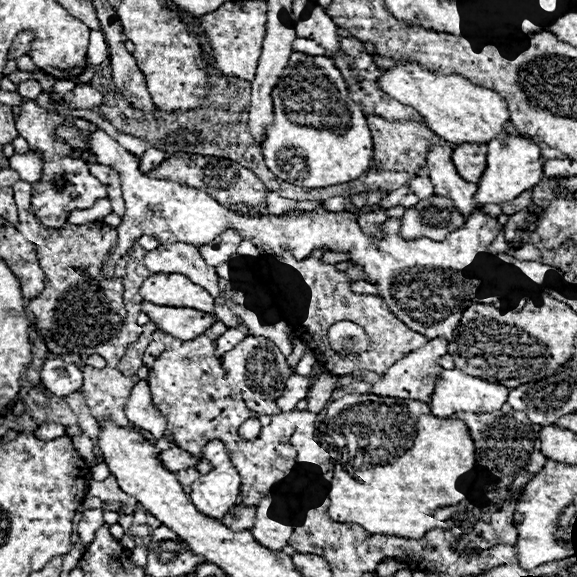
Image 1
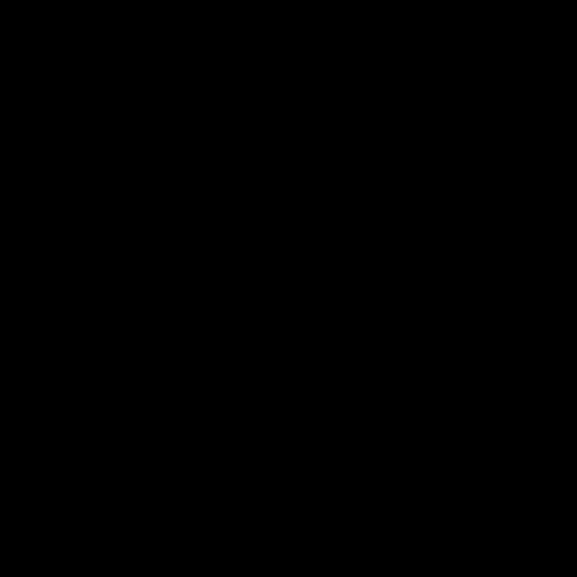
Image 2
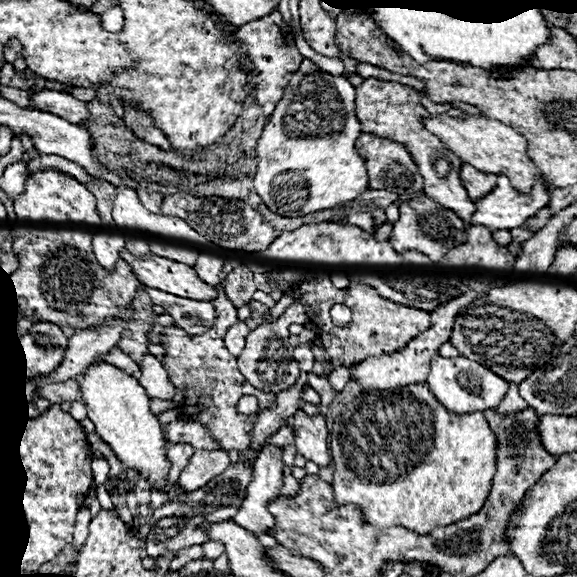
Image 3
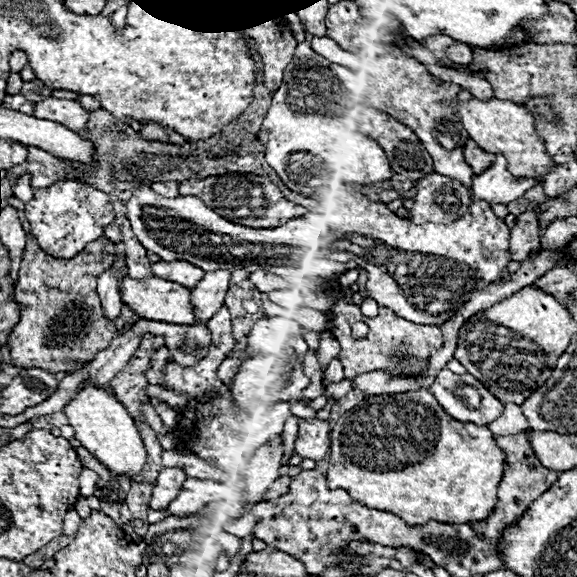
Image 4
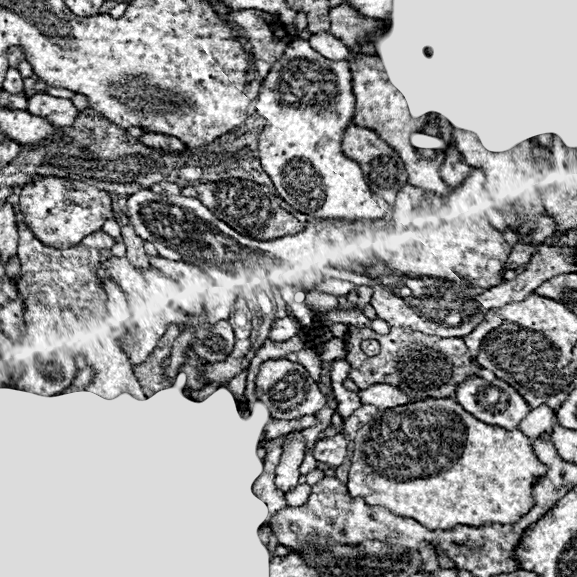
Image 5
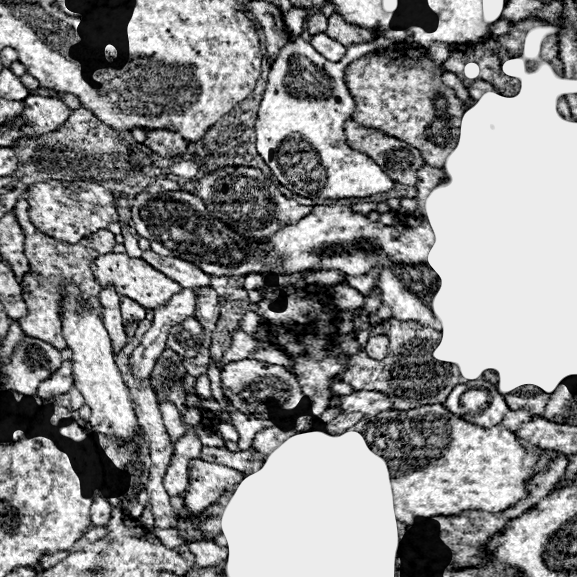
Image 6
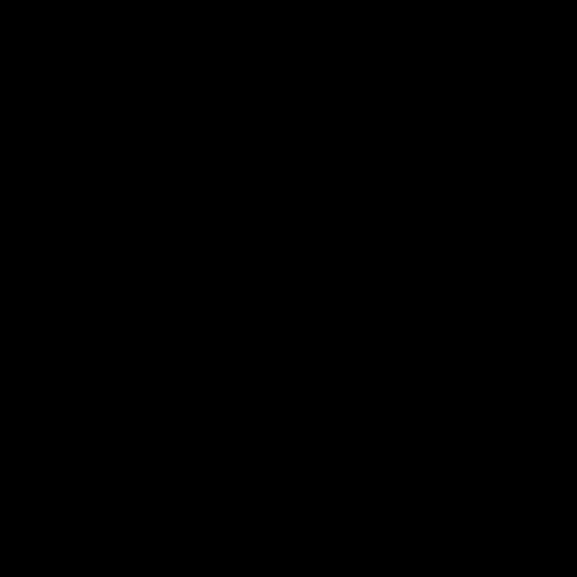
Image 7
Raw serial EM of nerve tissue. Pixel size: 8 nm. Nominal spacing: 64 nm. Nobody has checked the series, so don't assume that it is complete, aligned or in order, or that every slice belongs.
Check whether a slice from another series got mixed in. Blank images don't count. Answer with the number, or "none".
none

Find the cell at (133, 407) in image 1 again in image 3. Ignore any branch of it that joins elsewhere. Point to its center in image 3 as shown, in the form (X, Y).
(153, 378)

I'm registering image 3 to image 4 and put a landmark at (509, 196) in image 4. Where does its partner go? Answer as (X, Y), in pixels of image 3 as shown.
(512, 221)

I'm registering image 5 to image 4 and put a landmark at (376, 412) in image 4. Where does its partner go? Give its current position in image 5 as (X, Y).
(394, 423)

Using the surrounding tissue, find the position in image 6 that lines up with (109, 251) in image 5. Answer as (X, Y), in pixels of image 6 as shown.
(109, 247)

